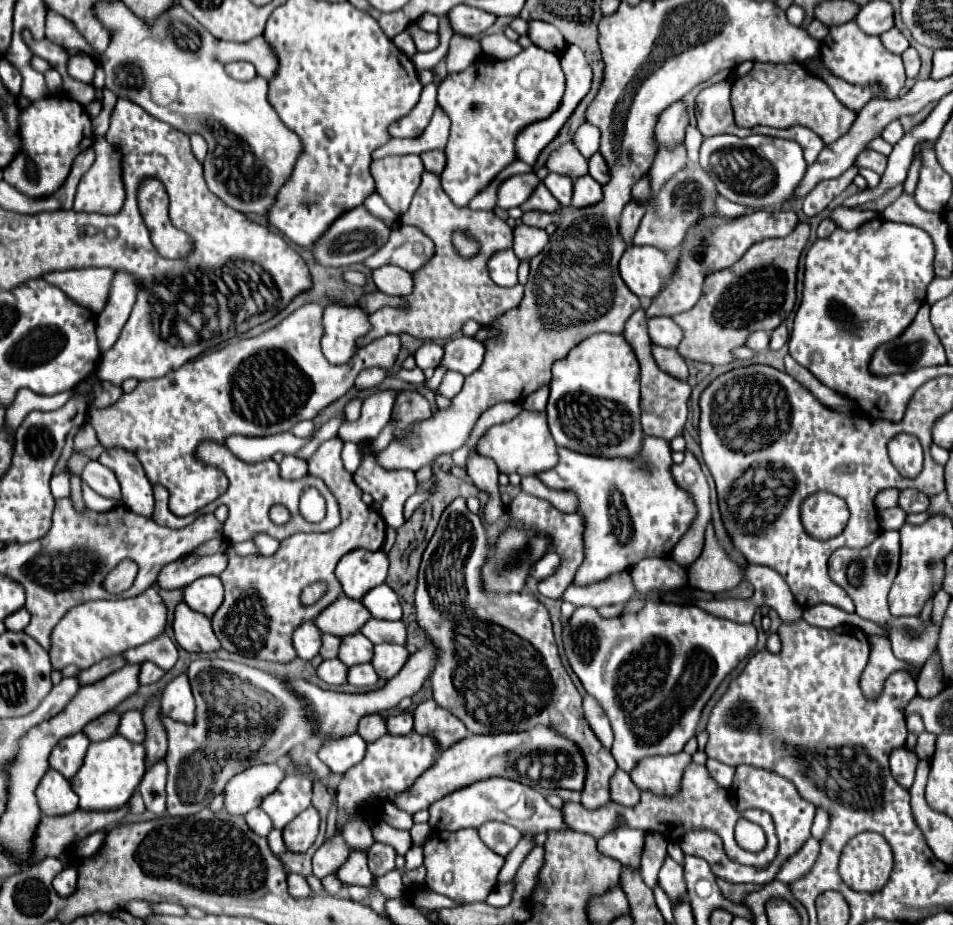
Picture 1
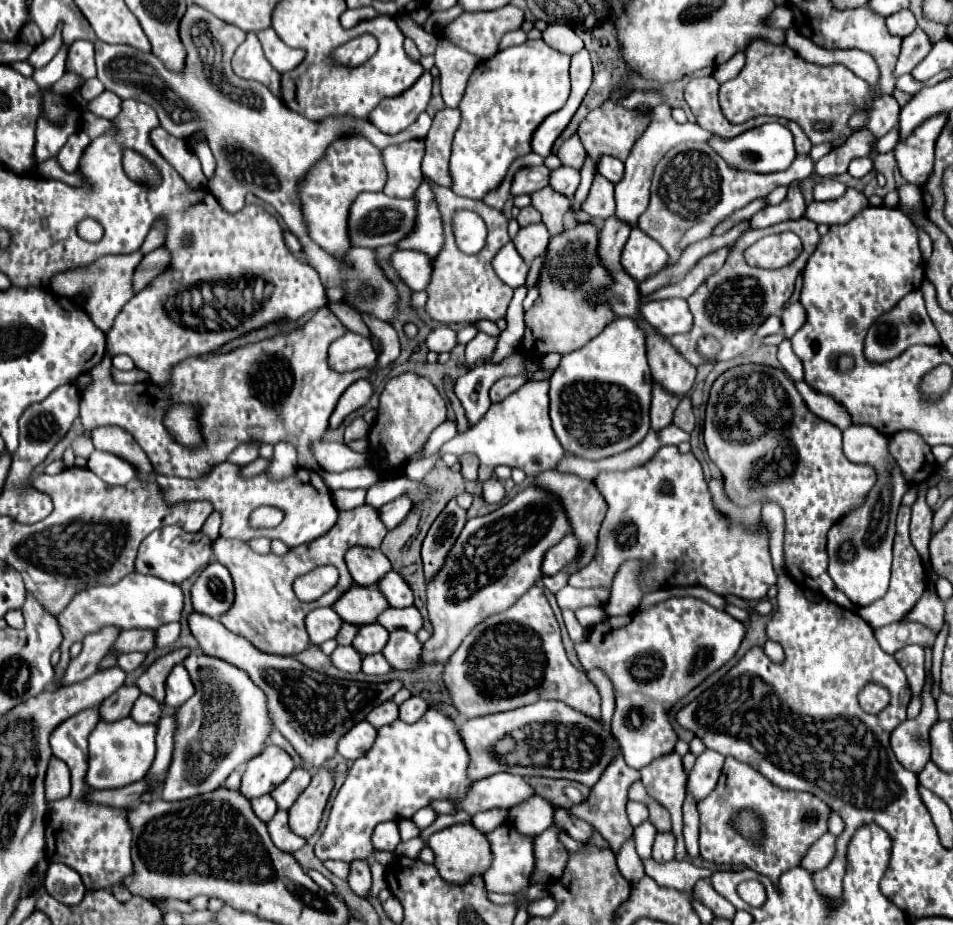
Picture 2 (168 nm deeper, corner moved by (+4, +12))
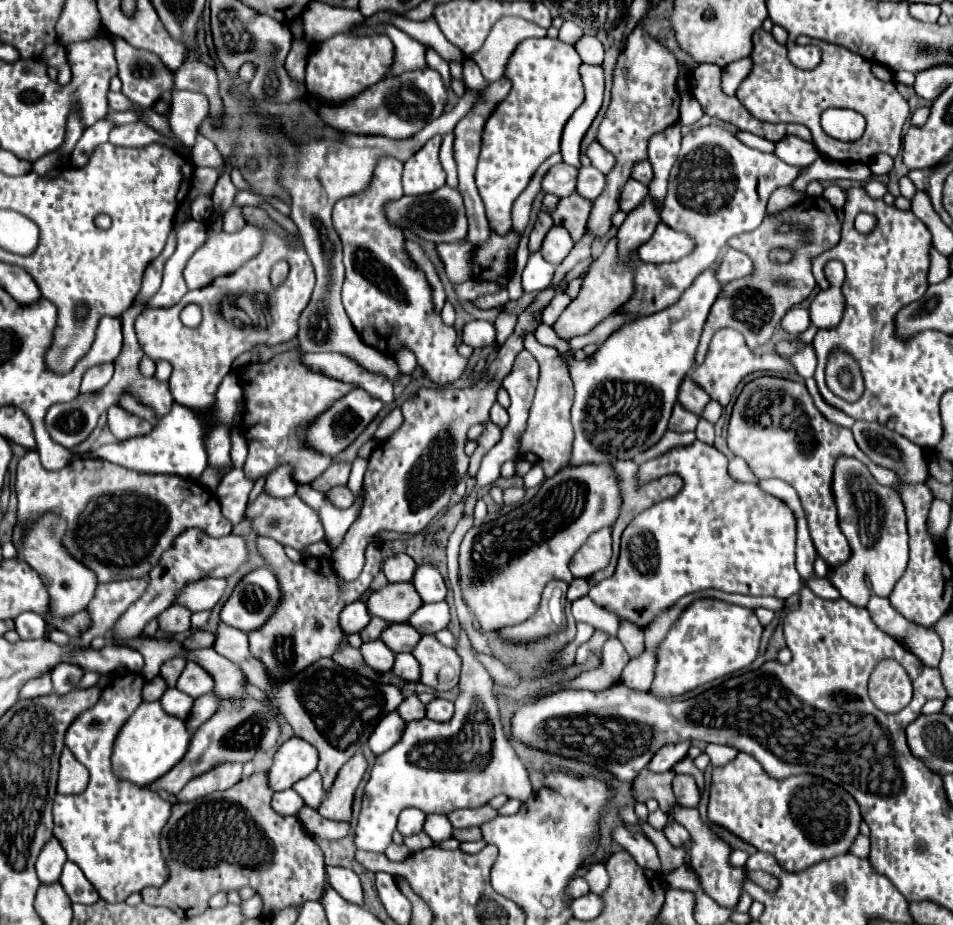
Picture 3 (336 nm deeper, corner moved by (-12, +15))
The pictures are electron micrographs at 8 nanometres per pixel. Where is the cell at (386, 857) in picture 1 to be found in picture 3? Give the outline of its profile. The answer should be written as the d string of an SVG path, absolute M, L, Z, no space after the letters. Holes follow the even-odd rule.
M408 808L398 818L398 830L402 836L418 834L424 826L424 820L426 820L426 812L420 812L420 808Z

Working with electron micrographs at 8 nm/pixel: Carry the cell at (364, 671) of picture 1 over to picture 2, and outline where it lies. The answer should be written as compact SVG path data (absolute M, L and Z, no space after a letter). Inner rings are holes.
M376 653L376 655L366 655L362 659L362 673L366 675L384 675L388 673L392 667L388 665L388 661L384 659L384 655Z

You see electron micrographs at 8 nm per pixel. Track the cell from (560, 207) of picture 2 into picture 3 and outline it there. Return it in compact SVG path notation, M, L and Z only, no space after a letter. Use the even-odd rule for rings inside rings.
M574 194L558 202L558 206L552 210L552 220L554 224L564 226L570 232L572 240L578 242L586 232L590 210L592 210L592 202L584 200L580 194Z

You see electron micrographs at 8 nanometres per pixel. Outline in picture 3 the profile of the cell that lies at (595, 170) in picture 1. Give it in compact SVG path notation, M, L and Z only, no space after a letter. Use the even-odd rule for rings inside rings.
M644 160L644 162L638 162L636 166L634 166L634 170L632 170L632 178L636 178L638 182L642 182L642 184L650 184L650 180L652 180L652 166L648 164L648 160Z

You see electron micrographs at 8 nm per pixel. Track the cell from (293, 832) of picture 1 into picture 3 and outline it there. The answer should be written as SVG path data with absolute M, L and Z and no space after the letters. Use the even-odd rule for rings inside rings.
M356 752L338 772L338 778L330 792L326 794L324 802L320 804L318 812L330 820L350 820L352 818L352 804L354 792L366 772L368 764L362 752Z

